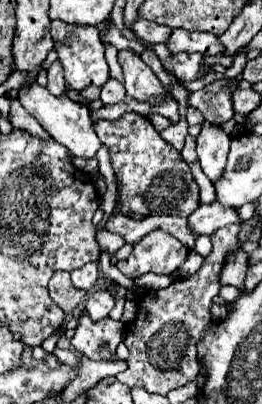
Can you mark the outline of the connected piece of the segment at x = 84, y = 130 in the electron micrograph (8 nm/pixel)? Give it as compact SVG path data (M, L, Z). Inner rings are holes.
M32 82L32 86L22 86L18 92L18 100L20 104L42 124L42 128L62 146L66 146L74 156L82 156L82 158L94 158L96 152L100 150L102 142L96 136L94 128L92 128L92 120L90 120L90 110L84 104L78 104L74 100L70 100L66 94L62 96L52 96L44 86L40 86L38 82Z

